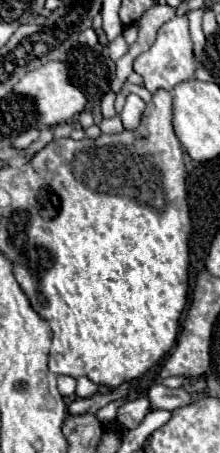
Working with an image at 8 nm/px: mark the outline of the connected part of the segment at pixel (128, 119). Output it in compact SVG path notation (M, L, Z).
M127 95L127 103L123 107L123 113L121 113L121 119L123 119L123 127L125 129L135 129L139 125L139 119L141 119L141 113L143 113L143 101L141 97L137 95Z

